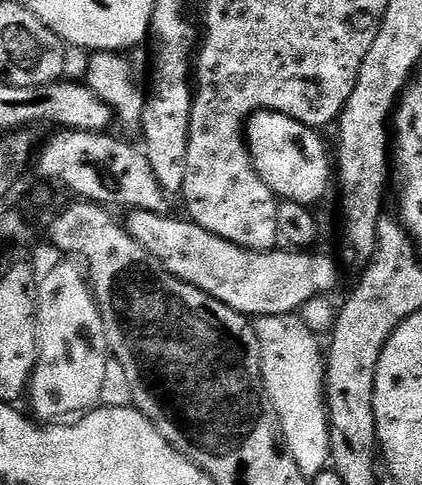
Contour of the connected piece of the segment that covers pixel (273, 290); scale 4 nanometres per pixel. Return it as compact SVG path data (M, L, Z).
M129 209L127 214L128 234L134 236L134 240L138 240L138 244L142 244L142 248L148 250L148 255L159 262L160 267L167 274L173 274L178 280L214 296L214 300L234 308L240 314L249 315L253 319L295 315L308 301L316 297L331 295L331 290L340 282L340 270L336 267L335 260L328 254L308 254L312 252L297 252L292 248L254 252L238 244L230 244L230 240L222 240L222 236L214 236L214 232L206 232L206 228L194 224L184 216L172 218L173 216L168 214L133 209Z

